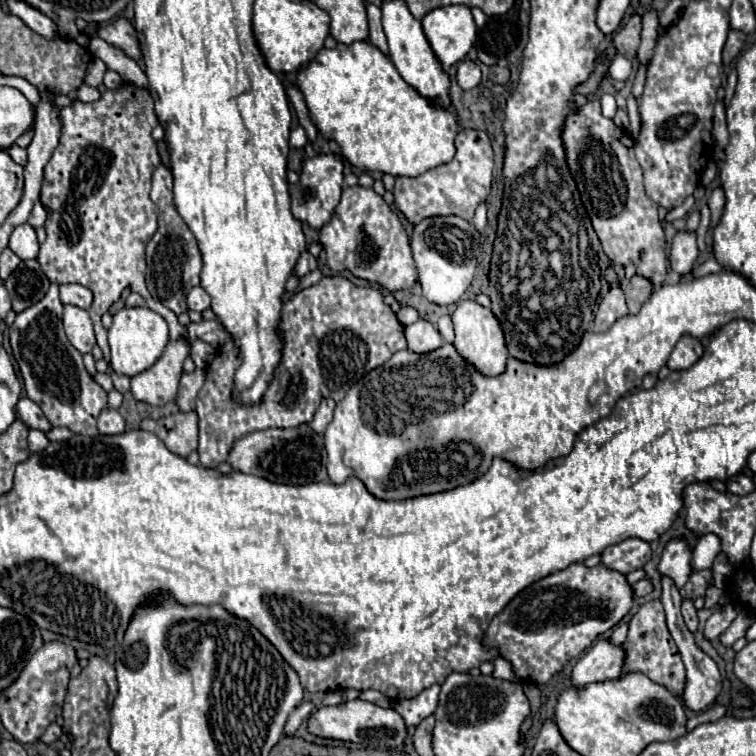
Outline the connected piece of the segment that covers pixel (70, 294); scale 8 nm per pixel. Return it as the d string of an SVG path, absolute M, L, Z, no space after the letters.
M61 284L59 294L61 294L63 304L73 304L73 306L79 306L79 308L85 308L85 310L93 302L91 290L81 286L81 284Z

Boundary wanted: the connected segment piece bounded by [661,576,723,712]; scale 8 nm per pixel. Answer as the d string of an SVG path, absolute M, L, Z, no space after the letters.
M661 576L661 584L663 584L661 602L663 602L665 614L667 614L667 627L672 638L675 640L681 656L683 656L685 668L687 668L687 684L685 684L685 694L683 694L685 706L687 706L689 710L695 710L695 712L707 710L711 704L715 704L715 700L717 700L717 696L721 694L721 688L723 688L719 668L717 668L717 664L695 644L693 634L689 632L687 626L685 626L683 616L681 616L681 596L679 596L679 590L677 590L675 582L673 582L669 576Z

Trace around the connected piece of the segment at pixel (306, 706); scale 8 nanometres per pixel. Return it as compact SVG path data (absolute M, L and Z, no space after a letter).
M311 702L299 704L299 706L291 712L291 716L289 716L287 724L285 724L285 736L293 736L295 730L299 728L299 724L301 724L311 712L313 712L313 704L311 704Z

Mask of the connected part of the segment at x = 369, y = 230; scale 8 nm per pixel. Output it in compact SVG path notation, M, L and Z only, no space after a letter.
M359 184L343 188L341 202L337 204L331 220L319 230L319 240L327 252L327 264L335 272L349 270L359 278L383 284L391 292L411 288L417 282L407 234L397 214L373 188L363 188Z

